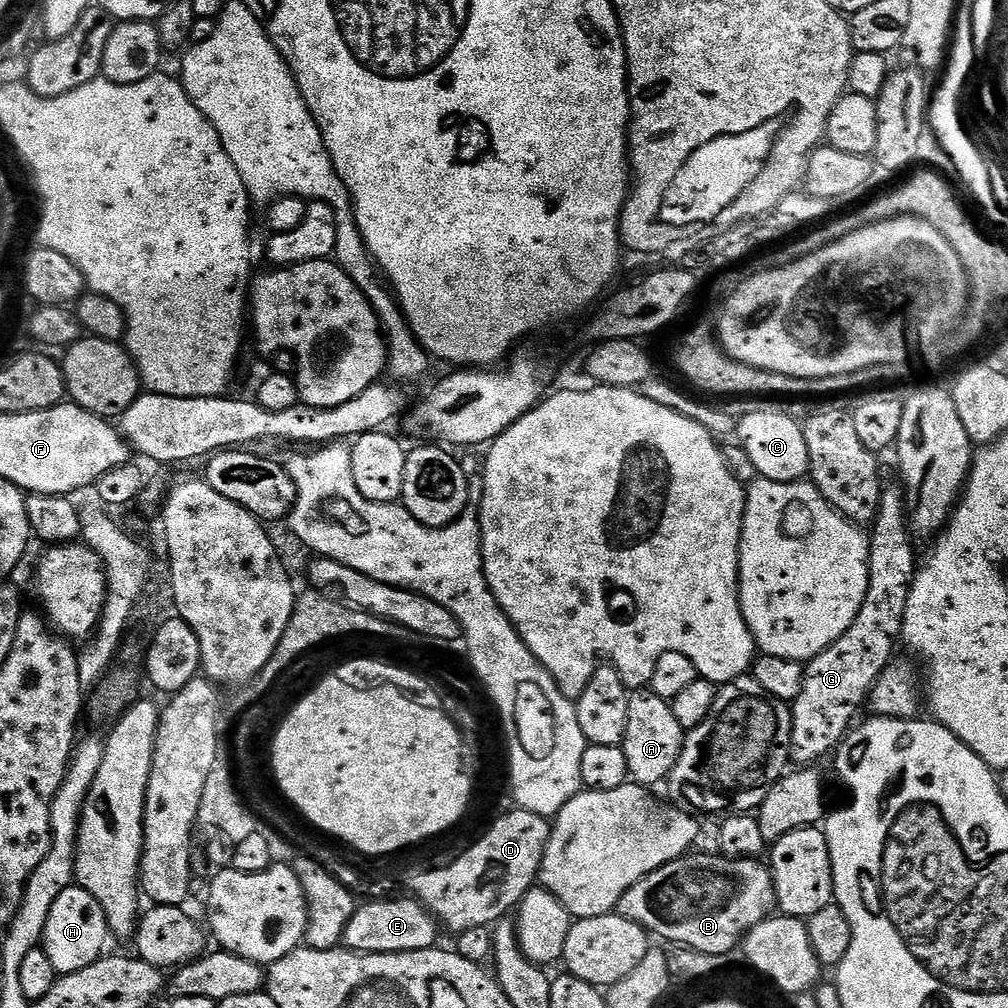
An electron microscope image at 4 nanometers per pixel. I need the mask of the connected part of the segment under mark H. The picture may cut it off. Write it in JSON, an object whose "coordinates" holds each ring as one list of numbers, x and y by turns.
{"coordinates":[[73,886,62,890,50,906,50,918,46,918,46,930,42,947,46,958,54,966,54,970,60,976,69,976,78,970,86,970,95,960,101,959,105,955,110,933,106,914,102,906,98,906,98,898,90,894,90,890,79,886]]}

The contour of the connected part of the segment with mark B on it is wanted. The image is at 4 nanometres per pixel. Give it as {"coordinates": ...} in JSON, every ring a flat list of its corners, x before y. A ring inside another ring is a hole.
{"coordinates":[[715,854,716,856,696,855,679,856,674,862,662,866,650,874,646,874,646,878,642,878,634,886,630,886,630,890,626,890,626,894,622,894,618,912,619,915,630,918,630,922,638,922,642,927,648,929,653,937,661,936,661,941,670,944,685,944,688,948,702,950,702,954,727,957,729,955,728,952,734,951,735,948,737,951,741,947,744,937,747,936,750,930,754,930,754,926,758,926,763,920,767,920,769,916,773,915,776,908,776,891,774,890,774,882,772,881,772,870,767,863,761,862,756,858,733,858,723,854]]}

